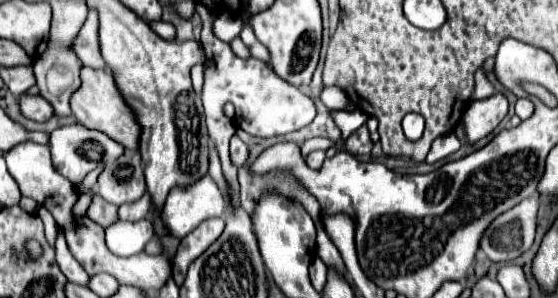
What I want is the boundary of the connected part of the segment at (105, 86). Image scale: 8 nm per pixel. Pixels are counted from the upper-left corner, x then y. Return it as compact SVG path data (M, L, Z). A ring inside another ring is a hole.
M82 65L80 79L82 79L80 87L70 97L72 115L76 117L76 121L82 123L88 129L98 129L98 131L106 133L108 137L122 143L126 149L138 149L140 125L136 123L136 117L134 117L132 109L124 103L120 91L116 89L116 83L112 81L112 75L106 73L104 69L92 69L92 67Z

